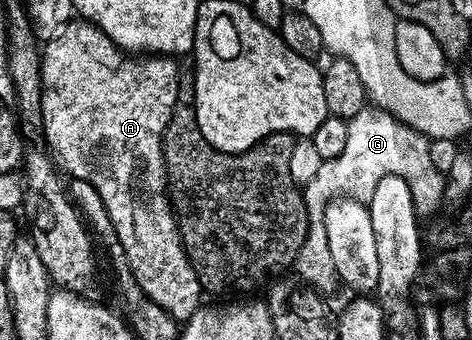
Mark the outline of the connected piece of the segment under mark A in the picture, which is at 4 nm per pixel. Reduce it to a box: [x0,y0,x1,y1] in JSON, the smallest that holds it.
[40,21,203,320]

